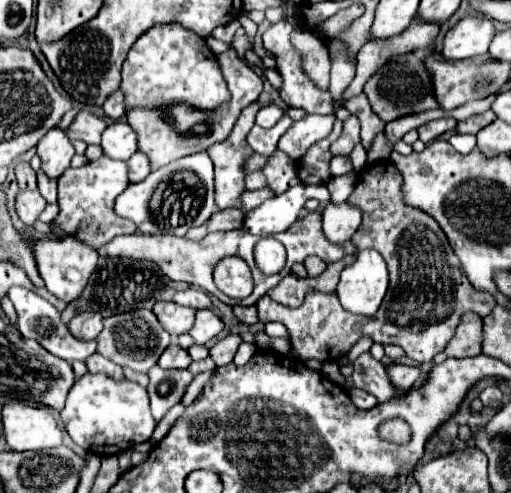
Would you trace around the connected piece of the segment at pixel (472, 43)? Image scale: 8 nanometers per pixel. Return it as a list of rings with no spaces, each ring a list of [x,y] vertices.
[[[465,17],[443,37],[441,55],[451,61],[483,55],[487,53],[493,35],[495,27],[487,17]]]

